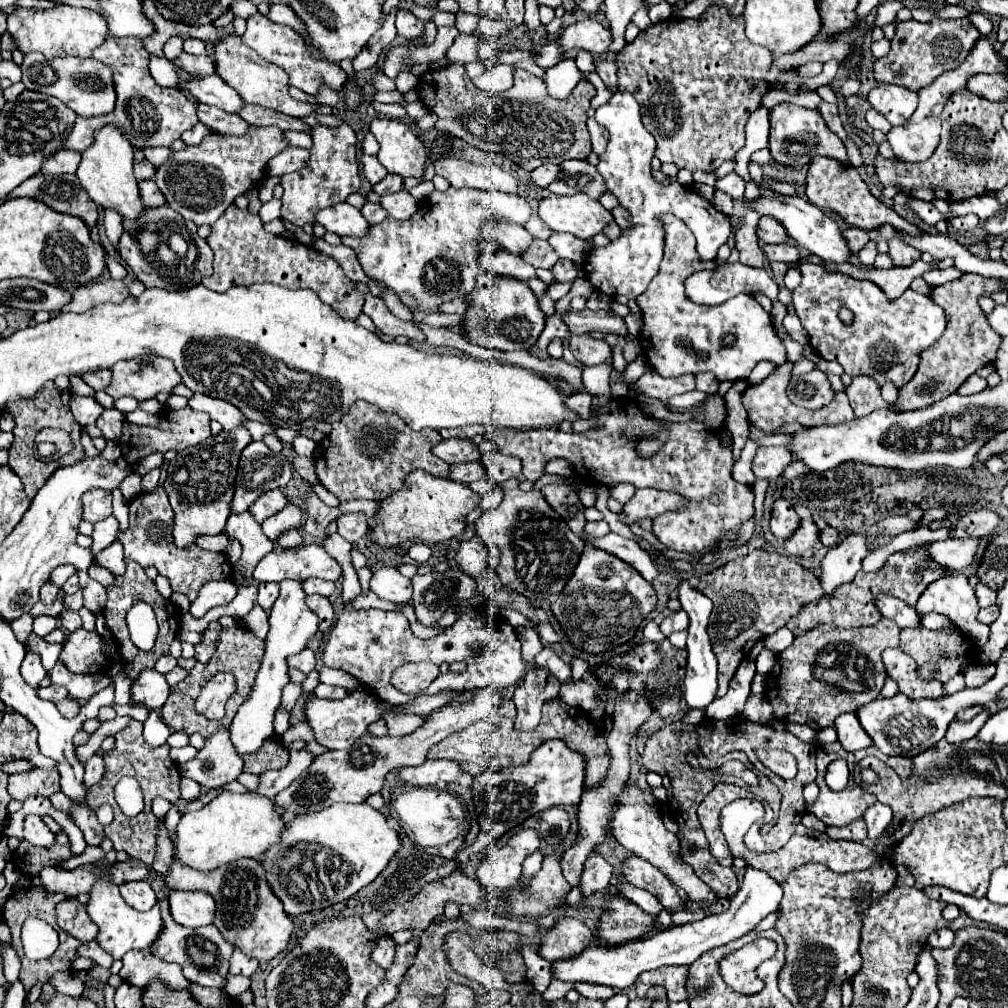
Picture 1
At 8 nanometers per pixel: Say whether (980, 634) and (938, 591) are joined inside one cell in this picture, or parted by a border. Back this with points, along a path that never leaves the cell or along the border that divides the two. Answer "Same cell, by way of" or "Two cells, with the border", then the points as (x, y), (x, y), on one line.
Same cell, by way of (970, 618)

